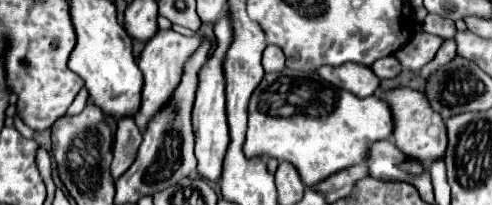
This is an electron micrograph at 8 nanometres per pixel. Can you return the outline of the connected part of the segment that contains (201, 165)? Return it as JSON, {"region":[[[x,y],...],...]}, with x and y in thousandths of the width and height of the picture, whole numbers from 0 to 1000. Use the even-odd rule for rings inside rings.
{"region":[[[451,83],[439,112],[435,161],[439,161],[439,249],[423,288],[423,317],[415,317],[407,346],[398,502],[394,502],[394,541],[390,541],[390,610],[394,610],[394,668],[398,668],[398,717],[394,717],[398,785],[402,785],[398,824],[415,873],[443,893],[451,863],[455,756],[459,756],[459,727],[467,698],[459,532],[455,532],[455,376],[451,376],[451,337],[447,337],[447,288],[455,278],[455,249],[463,239],[463,210],[472,200],[472,132],[463,112],[463,83]]]}

